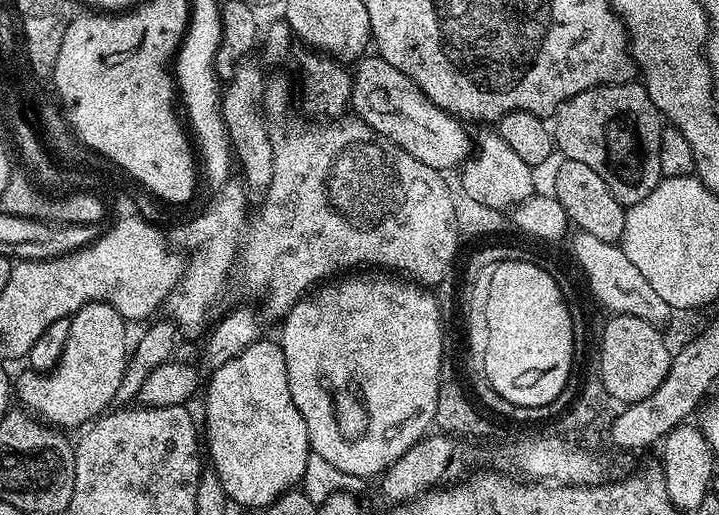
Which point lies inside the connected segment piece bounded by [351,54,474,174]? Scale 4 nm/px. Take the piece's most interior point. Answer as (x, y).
(395, 107)

